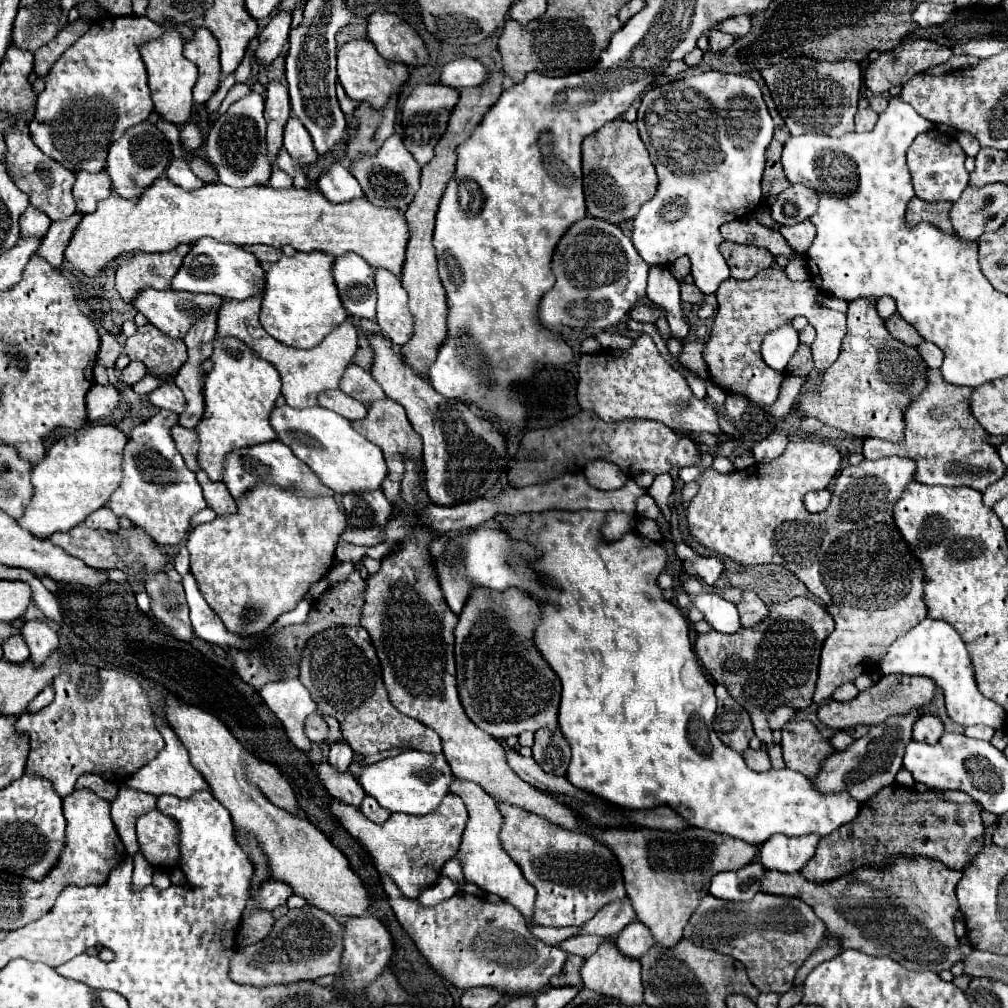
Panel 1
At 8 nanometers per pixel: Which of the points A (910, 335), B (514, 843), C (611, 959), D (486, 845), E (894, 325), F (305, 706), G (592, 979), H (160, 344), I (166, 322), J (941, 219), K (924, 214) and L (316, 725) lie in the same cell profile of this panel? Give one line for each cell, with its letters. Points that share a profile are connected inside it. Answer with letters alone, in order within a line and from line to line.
A E
B
C G
D
F
H
I
J K
L

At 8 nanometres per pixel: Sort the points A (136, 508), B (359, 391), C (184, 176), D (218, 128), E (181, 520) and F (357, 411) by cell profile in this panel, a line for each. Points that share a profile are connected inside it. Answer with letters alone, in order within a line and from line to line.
A E
B
C
D
F

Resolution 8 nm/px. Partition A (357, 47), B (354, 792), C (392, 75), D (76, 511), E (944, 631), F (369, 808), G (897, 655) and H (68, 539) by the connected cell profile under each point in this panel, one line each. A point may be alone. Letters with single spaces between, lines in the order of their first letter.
A C
B
D
E G
F
H

